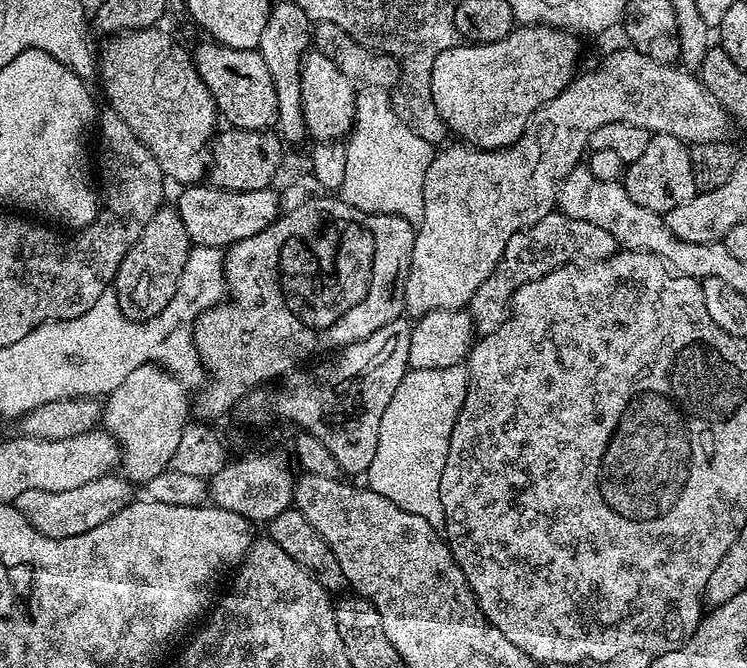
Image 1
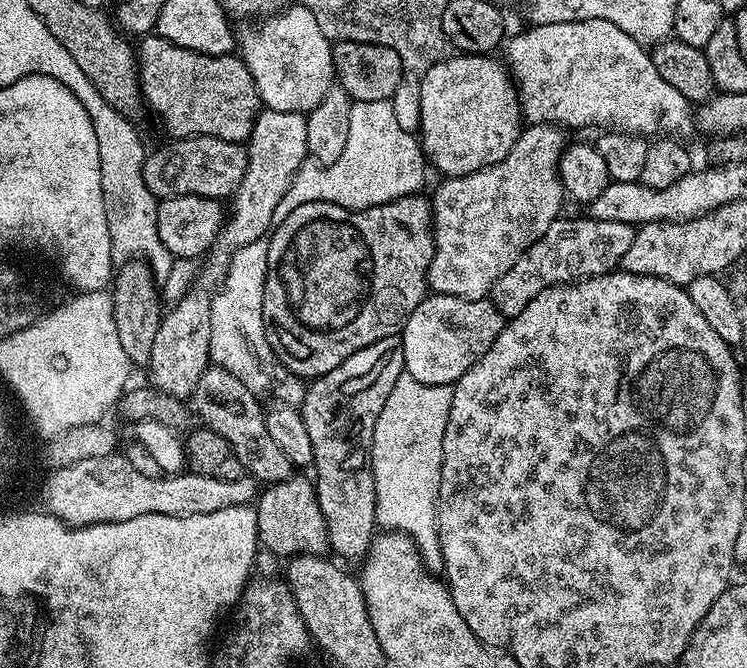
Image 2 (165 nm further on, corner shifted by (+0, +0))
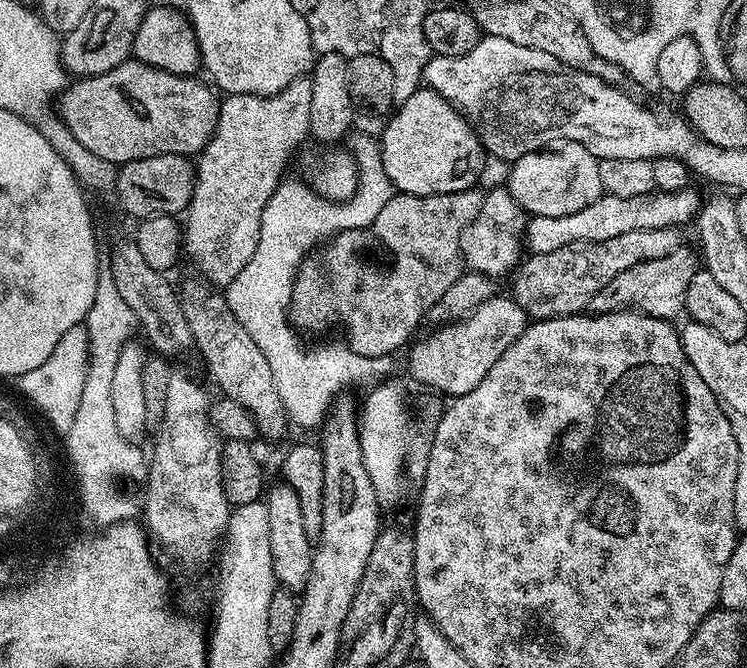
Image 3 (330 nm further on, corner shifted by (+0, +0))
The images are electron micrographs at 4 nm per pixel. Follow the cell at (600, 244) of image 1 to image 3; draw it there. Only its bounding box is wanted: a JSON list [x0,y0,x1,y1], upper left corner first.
[510,228,682,321]

